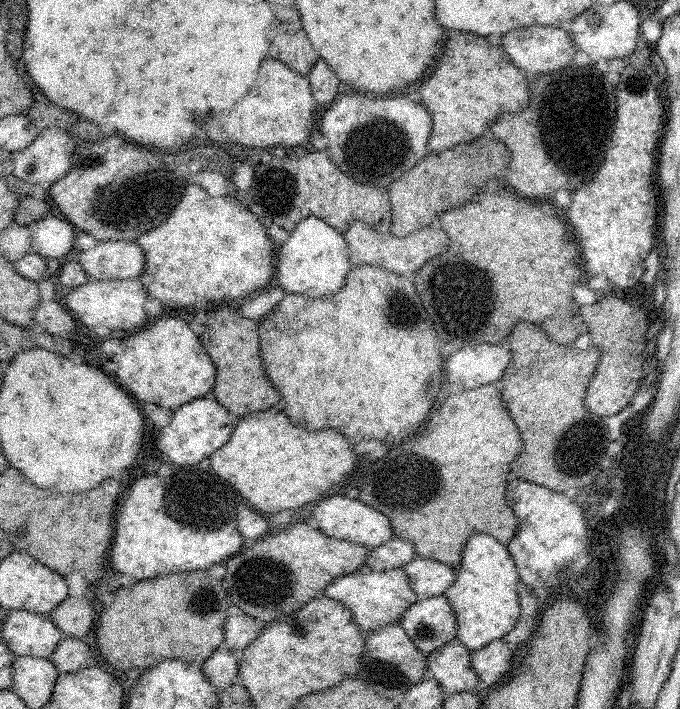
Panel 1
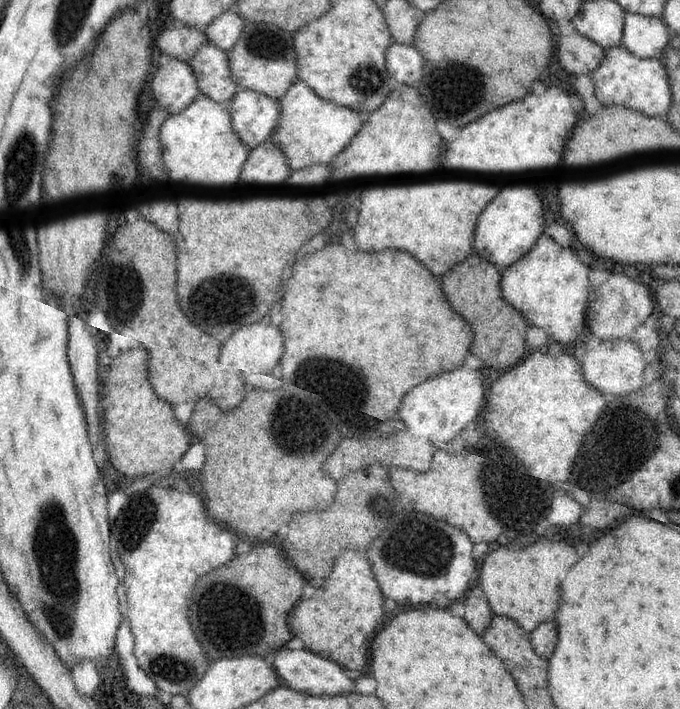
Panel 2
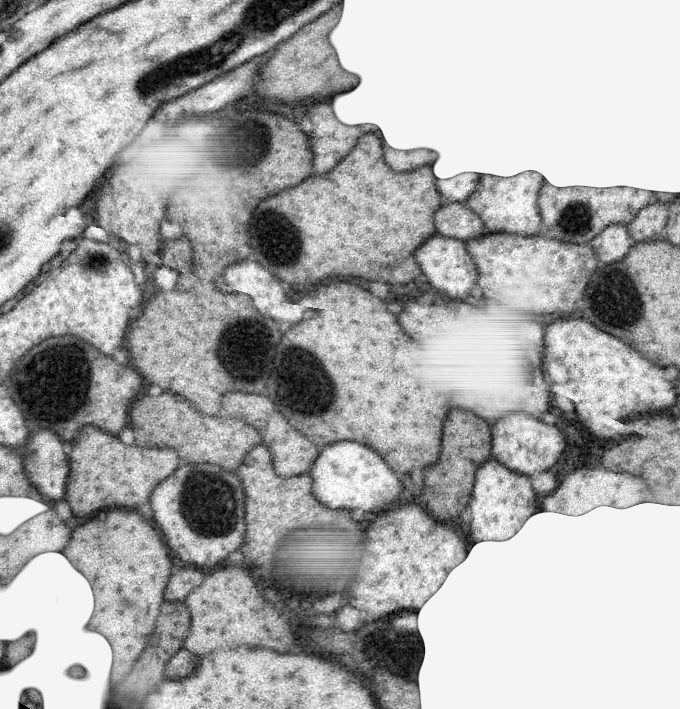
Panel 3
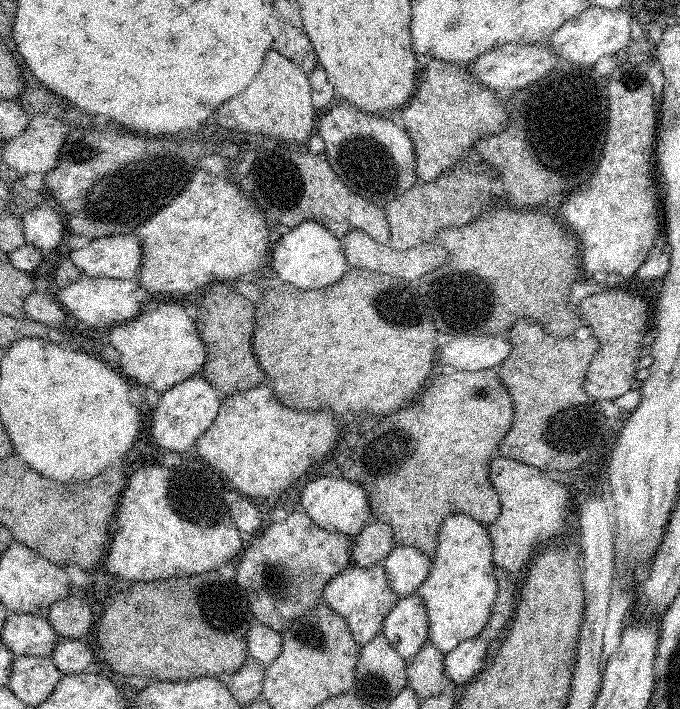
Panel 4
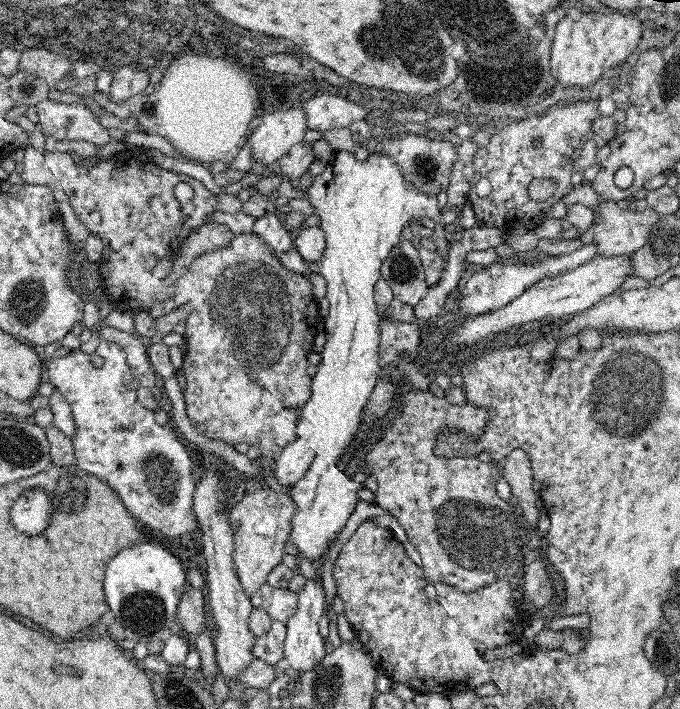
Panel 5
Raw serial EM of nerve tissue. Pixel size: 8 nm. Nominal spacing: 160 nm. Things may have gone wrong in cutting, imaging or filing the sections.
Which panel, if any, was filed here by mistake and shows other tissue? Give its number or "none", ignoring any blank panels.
5

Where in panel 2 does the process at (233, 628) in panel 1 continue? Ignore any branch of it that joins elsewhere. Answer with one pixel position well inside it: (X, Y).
(401, 63)

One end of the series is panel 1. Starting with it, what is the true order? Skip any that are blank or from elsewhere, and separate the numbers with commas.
1, 4, 3, 2

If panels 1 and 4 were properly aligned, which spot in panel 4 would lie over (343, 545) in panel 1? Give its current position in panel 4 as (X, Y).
(344, 536)

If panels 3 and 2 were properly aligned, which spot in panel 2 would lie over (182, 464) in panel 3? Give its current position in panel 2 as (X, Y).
(352, 551)

